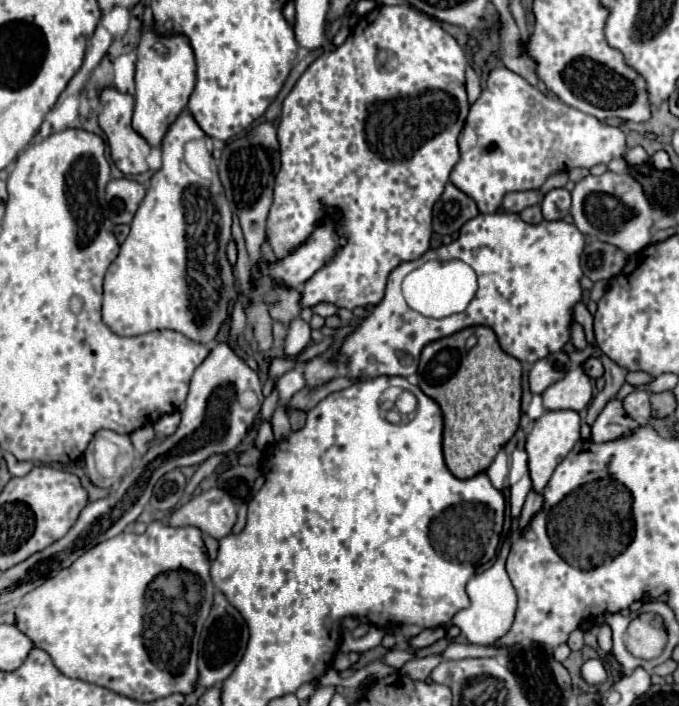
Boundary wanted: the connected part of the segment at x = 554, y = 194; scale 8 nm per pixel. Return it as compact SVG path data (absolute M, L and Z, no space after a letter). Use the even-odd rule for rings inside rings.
M551 189L549 193L545 193L543 201L541 201L541 209L543 209L543 217L547 221L555 221L555 219L563 219L569 213L571 207L571 193L567 189Z

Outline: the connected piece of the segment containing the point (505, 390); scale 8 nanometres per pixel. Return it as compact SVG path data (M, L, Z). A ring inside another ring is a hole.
M467 327L449 337L437 339L423 347L421 361L419 361L419 387L425 395L435 399L441 405L445 417L445 431L443 431L443 453L449 471L459 479L469 479L479 471L485 471L491 461L495 459L497 451L515 435L519 425L519 405L521 405L521 363L507 355L499 343L495 333L489 327ZM475 335L477 343L467 349L467 339Z

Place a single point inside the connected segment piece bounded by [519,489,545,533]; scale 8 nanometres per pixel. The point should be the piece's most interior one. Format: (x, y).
(534, 504)

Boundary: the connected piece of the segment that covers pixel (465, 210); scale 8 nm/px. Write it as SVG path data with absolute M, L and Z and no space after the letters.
M447 183L443 195L433 207L433 231L439 235L453 235L475 215L479 215L477 203L453 183Z

